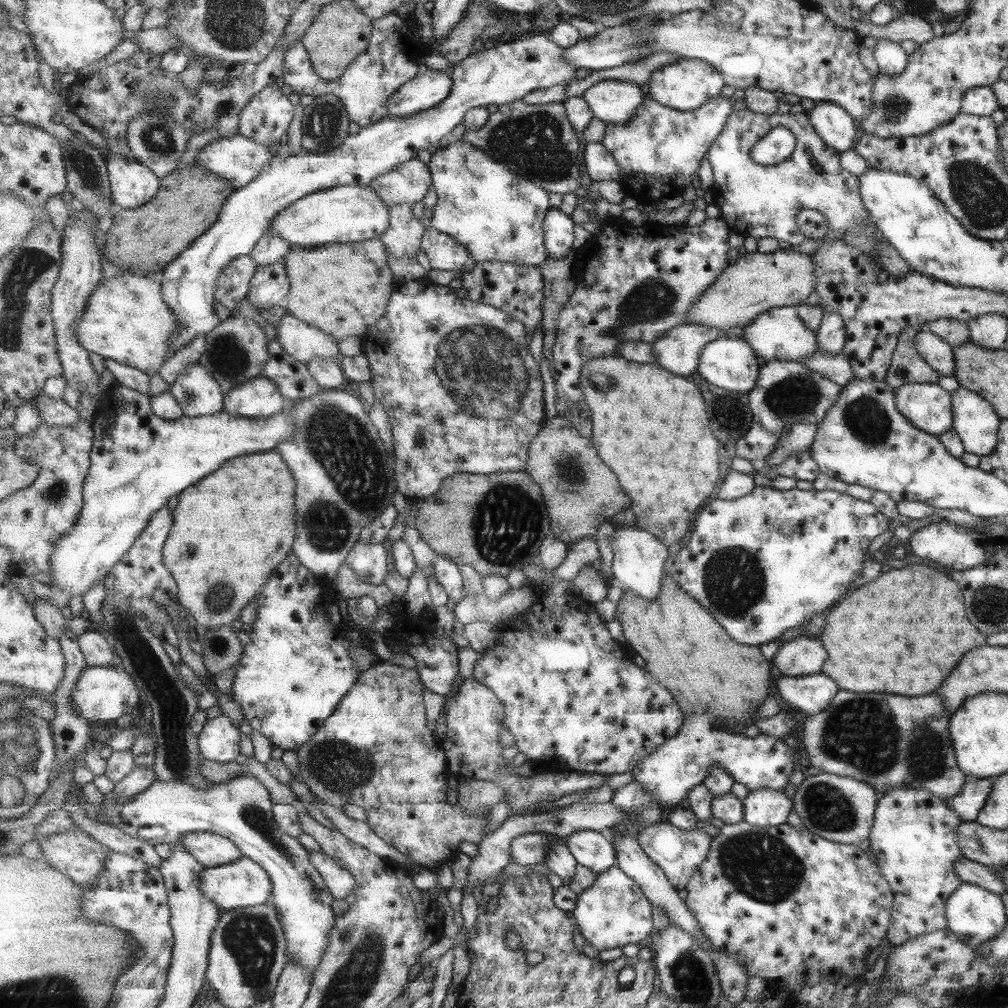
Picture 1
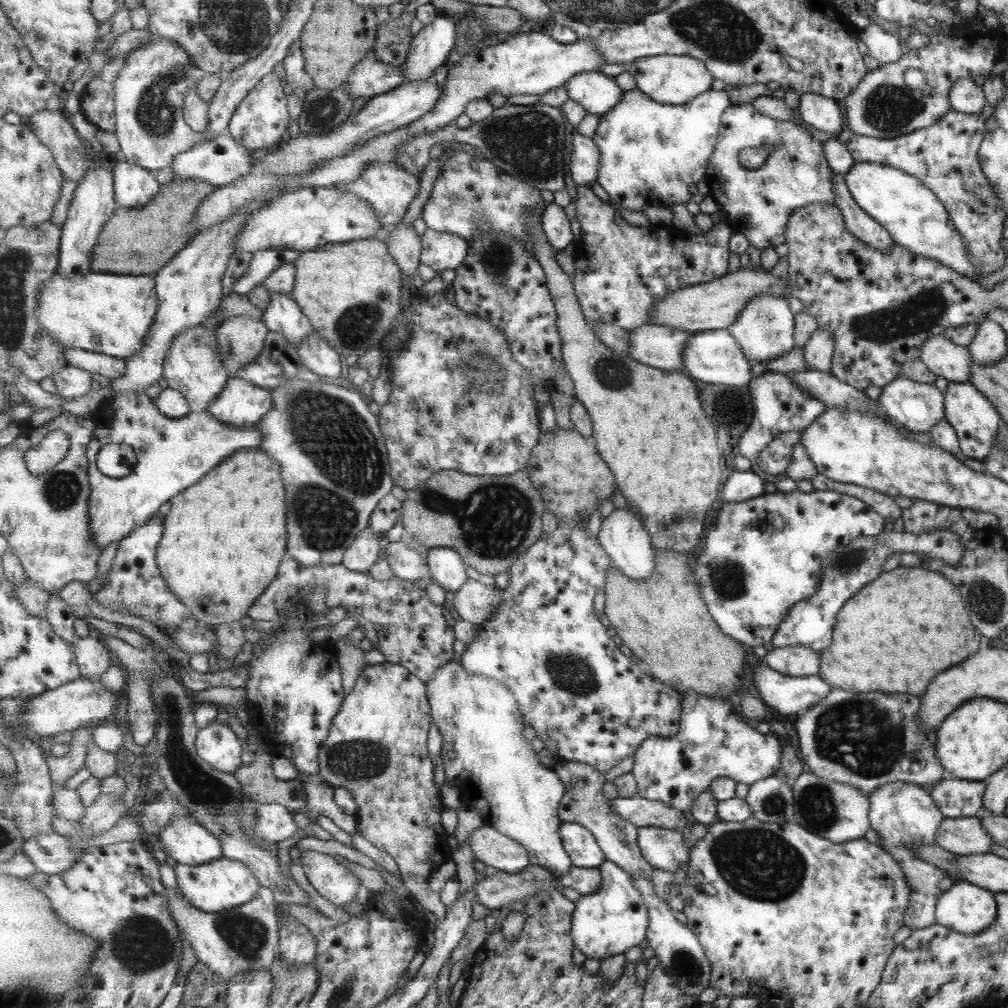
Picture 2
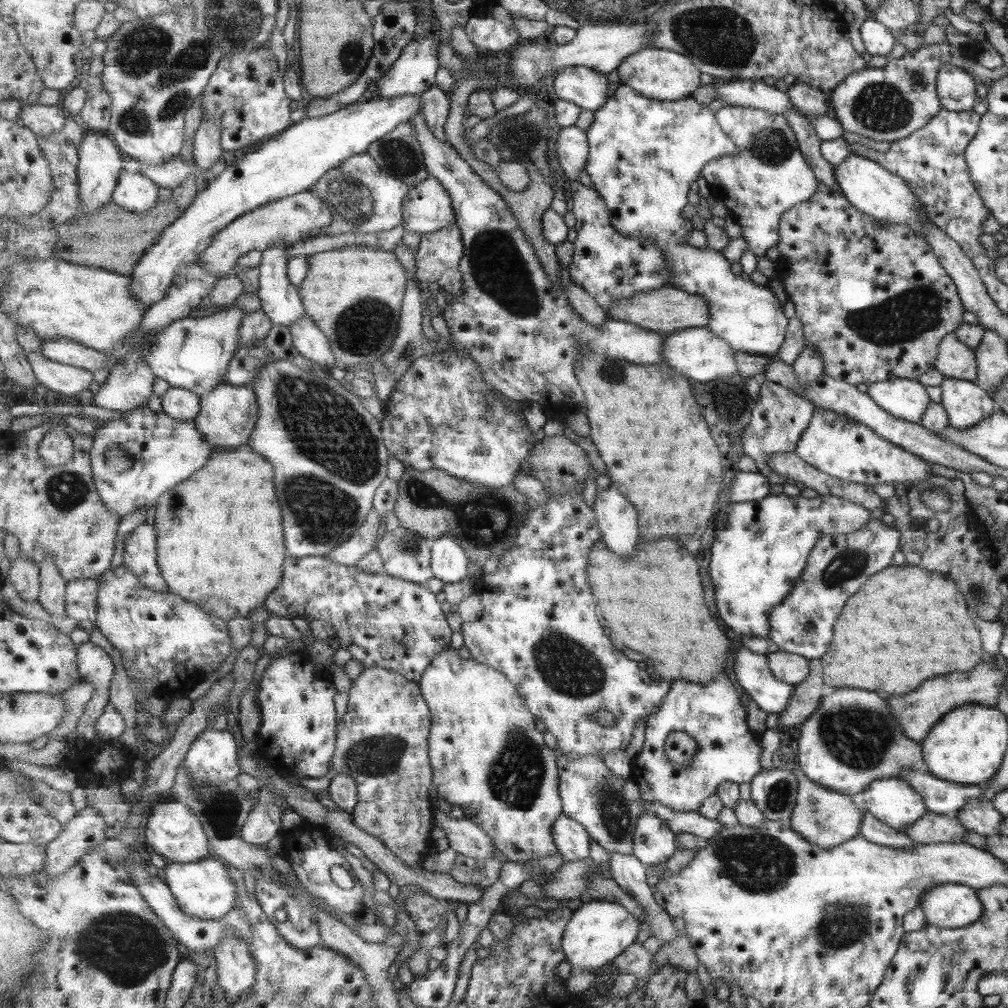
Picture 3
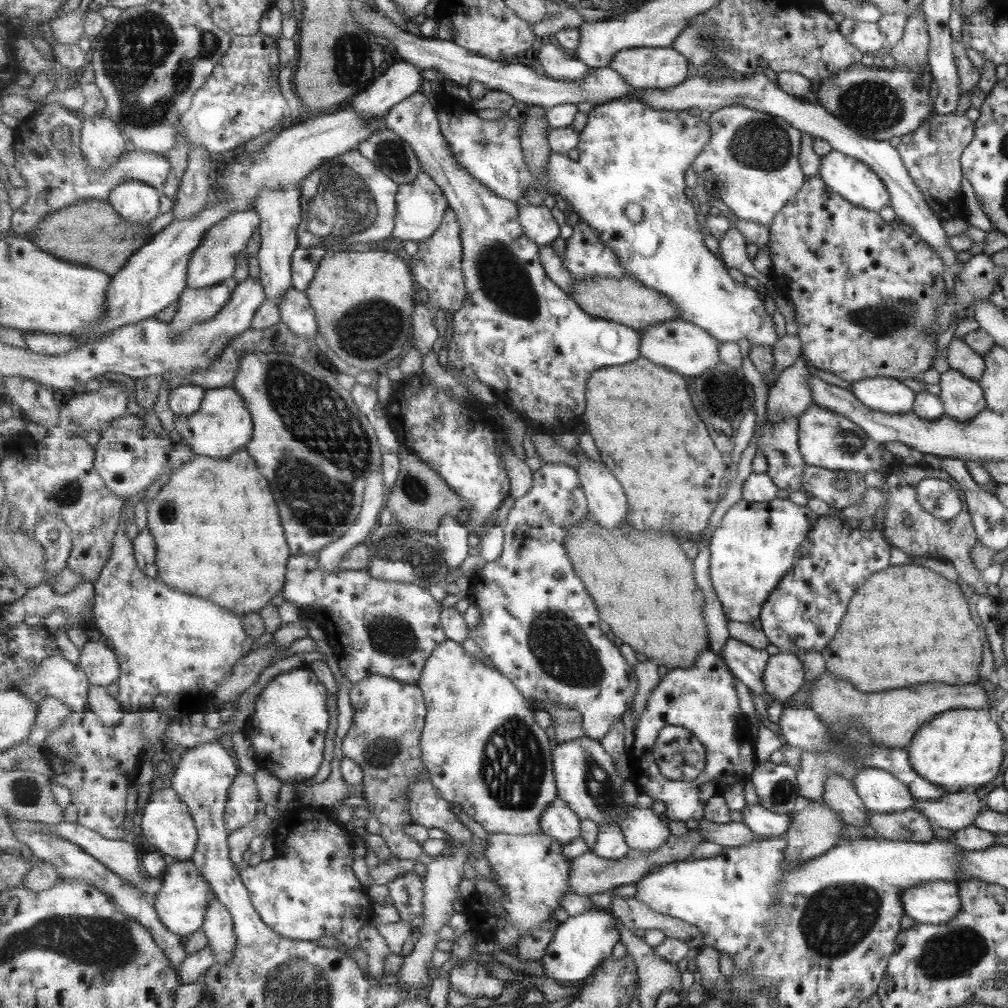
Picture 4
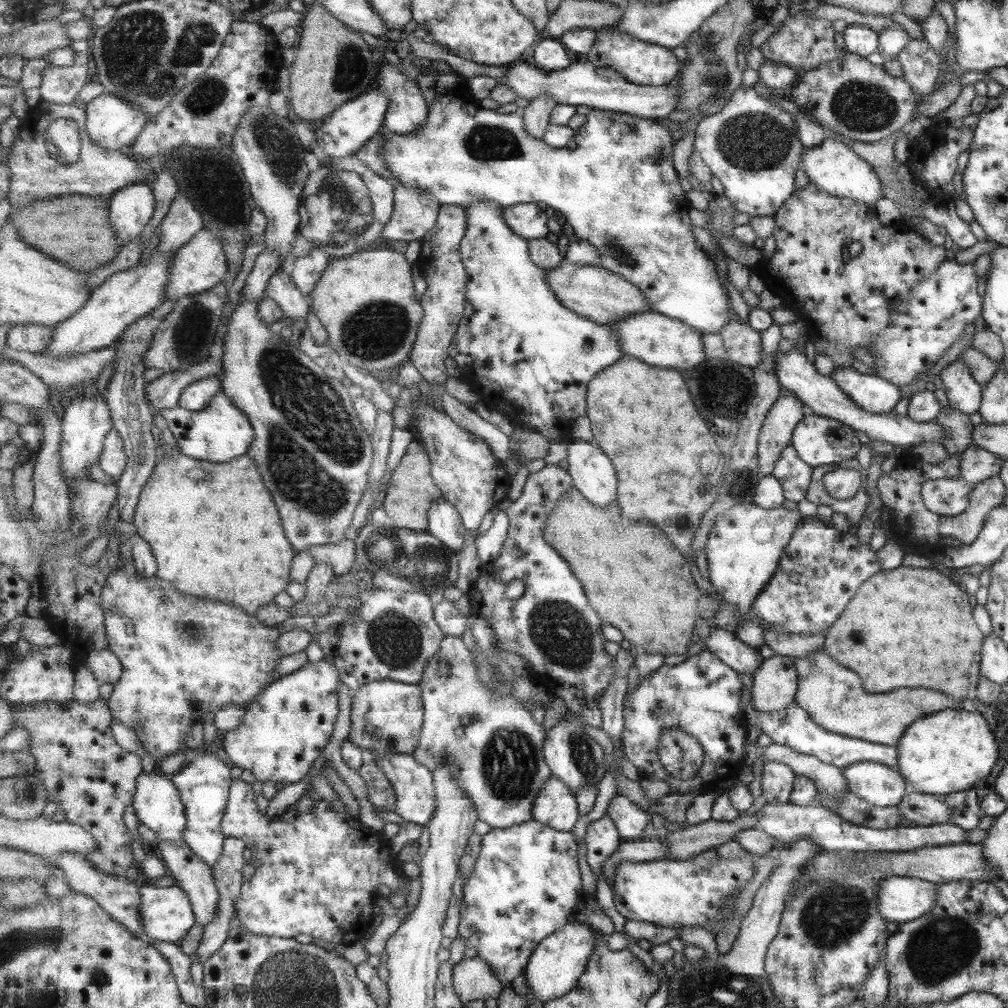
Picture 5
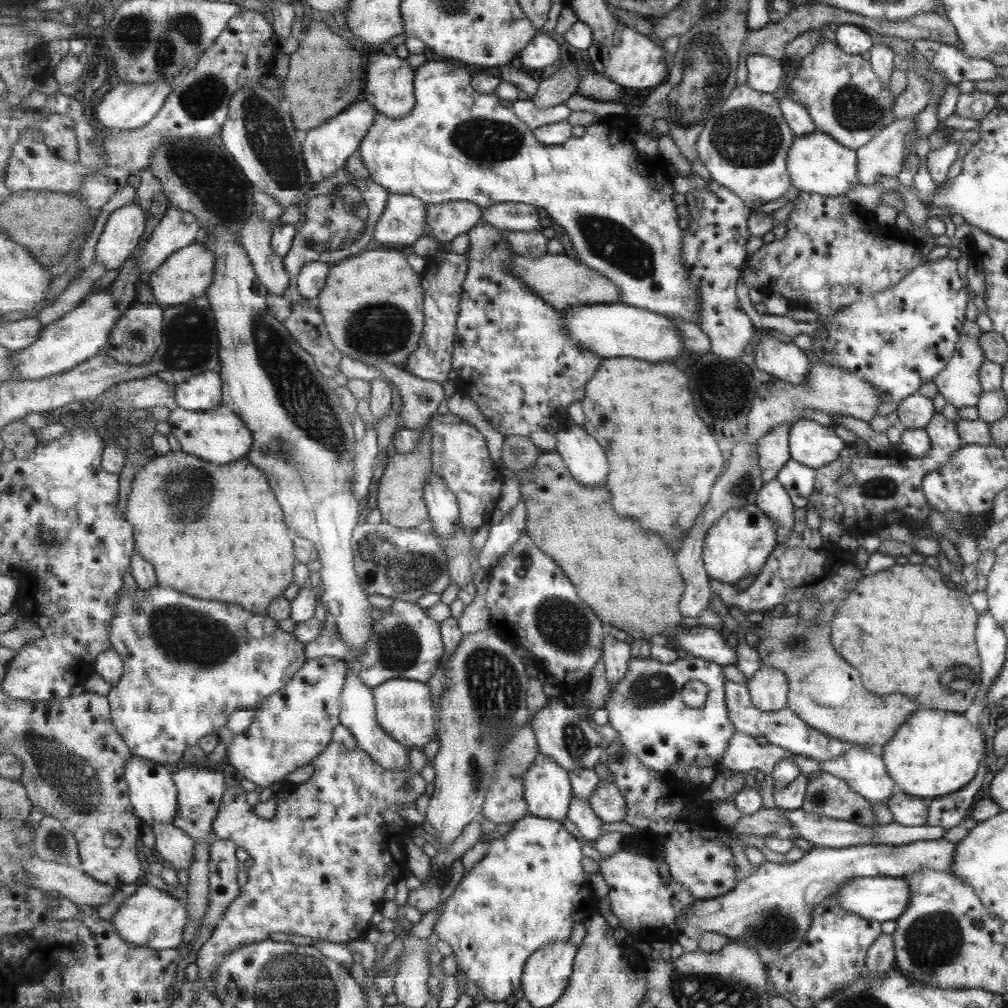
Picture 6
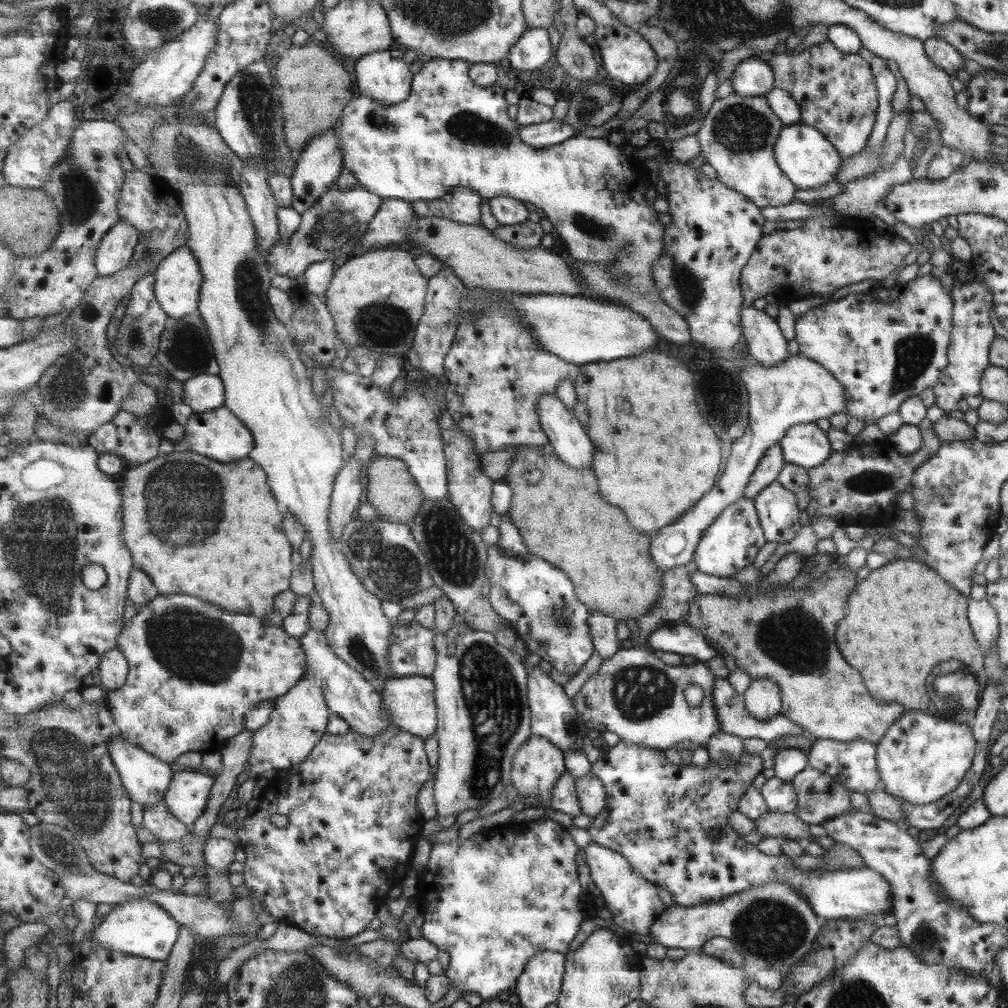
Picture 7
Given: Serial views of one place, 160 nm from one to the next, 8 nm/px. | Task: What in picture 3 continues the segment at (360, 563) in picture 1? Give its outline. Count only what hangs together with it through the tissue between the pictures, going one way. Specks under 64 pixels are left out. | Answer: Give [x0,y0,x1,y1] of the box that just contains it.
[327,508,383,567]

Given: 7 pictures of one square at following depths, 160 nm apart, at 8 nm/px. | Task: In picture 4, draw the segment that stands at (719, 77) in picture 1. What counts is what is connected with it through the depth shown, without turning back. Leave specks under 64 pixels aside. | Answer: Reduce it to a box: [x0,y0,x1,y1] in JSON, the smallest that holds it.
[610,47,689,90]

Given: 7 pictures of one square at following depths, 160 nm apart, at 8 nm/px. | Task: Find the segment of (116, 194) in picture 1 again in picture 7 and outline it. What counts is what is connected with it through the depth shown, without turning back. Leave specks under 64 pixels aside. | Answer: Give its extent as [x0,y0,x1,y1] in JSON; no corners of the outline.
[96,221,140,276]

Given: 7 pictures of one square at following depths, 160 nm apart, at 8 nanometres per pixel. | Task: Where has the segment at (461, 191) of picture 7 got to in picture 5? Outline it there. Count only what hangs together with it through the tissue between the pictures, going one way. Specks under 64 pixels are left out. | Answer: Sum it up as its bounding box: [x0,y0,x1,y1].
[409,205,471,386]

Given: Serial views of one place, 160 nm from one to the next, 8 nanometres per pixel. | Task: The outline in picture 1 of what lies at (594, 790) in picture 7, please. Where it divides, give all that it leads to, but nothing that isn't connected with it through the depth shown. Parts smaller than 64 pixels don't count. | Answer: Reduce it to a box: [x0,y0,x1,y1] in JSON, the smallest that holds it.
[640,822,713,890]

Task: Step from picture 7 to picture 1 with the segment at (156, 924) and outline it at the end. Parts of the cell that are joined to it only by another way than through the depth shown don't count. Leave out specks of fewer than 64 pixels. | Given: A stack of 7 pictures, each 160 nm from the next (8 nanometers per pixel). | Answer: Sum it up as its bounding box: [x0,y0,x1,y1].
[200,856,273,911]

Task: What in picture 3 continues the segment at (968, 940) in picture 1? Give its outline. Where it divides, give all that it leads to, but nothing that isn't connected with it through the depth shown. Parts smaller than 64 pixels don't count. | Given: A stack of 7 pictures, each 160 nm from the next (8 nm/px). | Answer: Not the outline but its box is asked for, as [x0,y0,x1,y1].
[916,884,981,928]

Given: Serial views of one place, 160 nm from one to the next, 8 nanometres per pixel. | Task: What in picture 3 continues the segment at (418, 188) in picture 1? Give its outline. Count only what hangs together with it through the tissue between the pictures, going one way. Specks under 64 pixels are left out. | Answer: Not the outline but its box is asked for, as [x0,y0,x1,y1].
[310,153,410,234]

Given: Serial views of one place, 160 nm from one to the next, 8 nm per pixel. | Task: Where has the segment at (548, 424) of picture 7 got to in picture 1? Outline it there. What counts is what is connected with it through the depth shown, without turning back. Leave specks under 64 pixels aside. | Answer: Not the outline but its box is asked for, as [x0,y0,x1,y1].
[610,526,670,601]

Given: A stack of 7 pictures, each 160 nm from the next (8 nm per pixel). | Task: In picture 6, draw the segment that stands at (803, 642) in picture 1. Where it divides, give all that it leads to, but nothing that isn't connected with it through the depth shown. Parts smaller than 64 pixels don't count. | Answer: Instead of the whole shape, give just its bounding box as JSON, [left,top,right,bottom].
[747,666,788,712]

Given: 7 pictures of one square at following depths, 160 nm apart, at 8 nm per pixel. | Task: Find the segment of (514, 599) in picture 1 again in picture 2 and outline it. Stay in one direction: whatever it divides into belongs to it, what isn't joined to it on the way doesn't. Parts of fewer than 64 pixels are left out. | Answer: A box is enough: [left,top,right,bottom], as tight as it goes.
[453,579,502,626]

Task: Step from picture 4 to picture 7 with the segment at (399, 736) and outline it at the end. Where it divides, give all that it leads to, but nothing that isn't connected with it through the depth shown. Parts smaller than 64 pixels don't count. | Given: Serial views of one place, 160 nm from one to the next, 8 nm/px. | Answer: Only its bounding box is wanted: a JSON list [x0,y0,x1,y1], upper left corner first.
[382,676,439,740]

